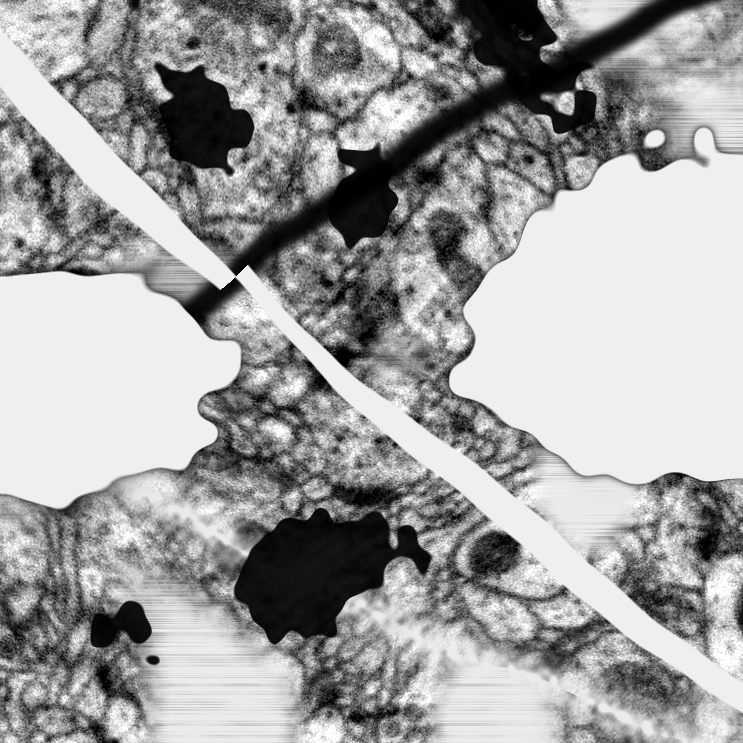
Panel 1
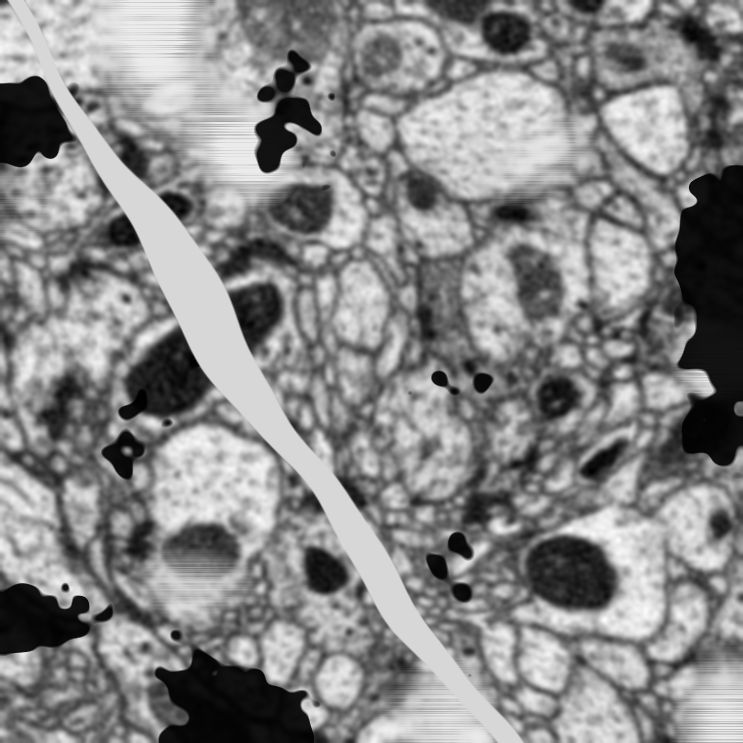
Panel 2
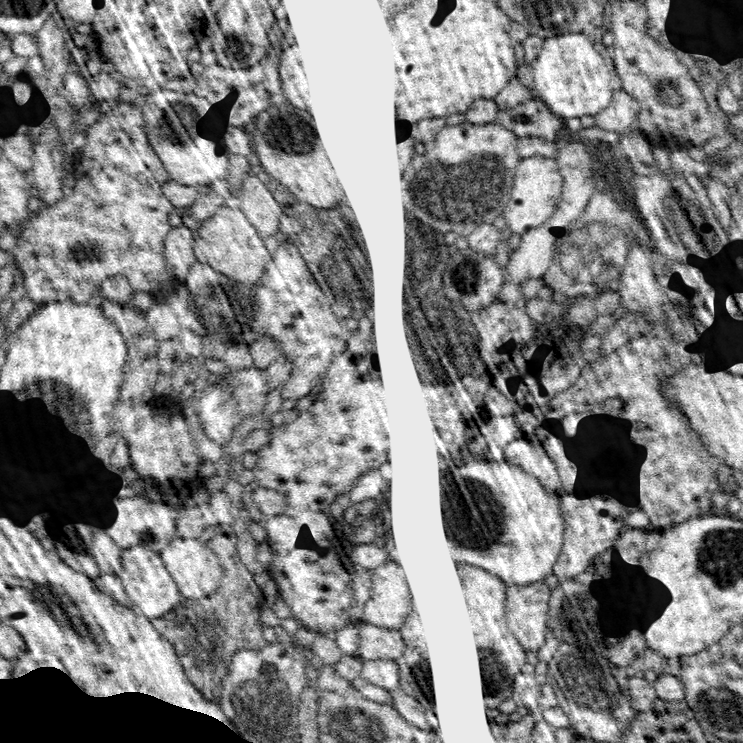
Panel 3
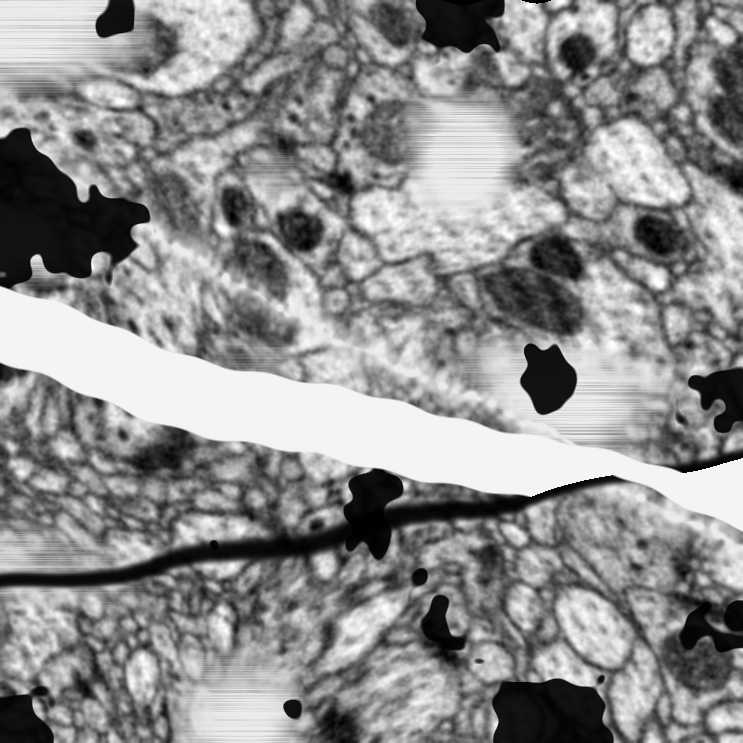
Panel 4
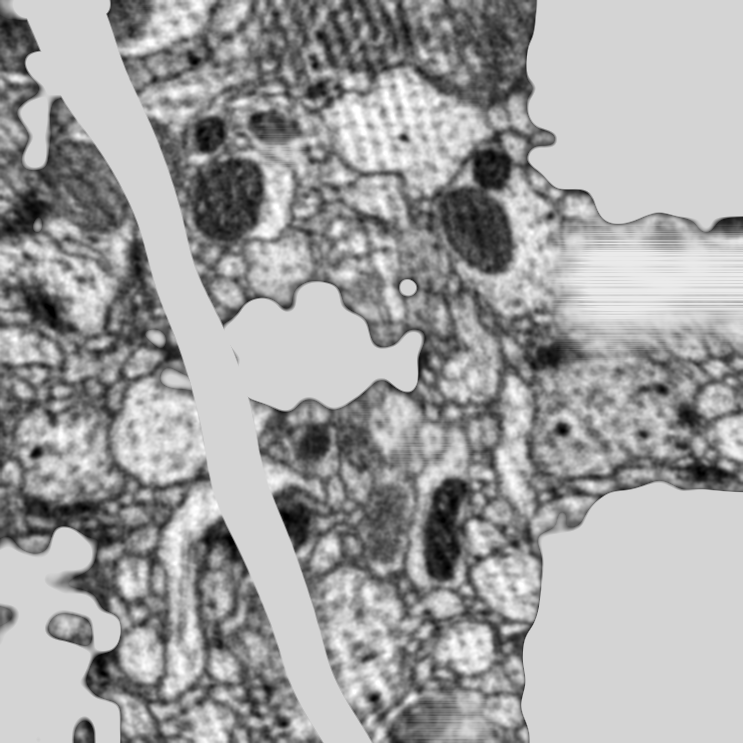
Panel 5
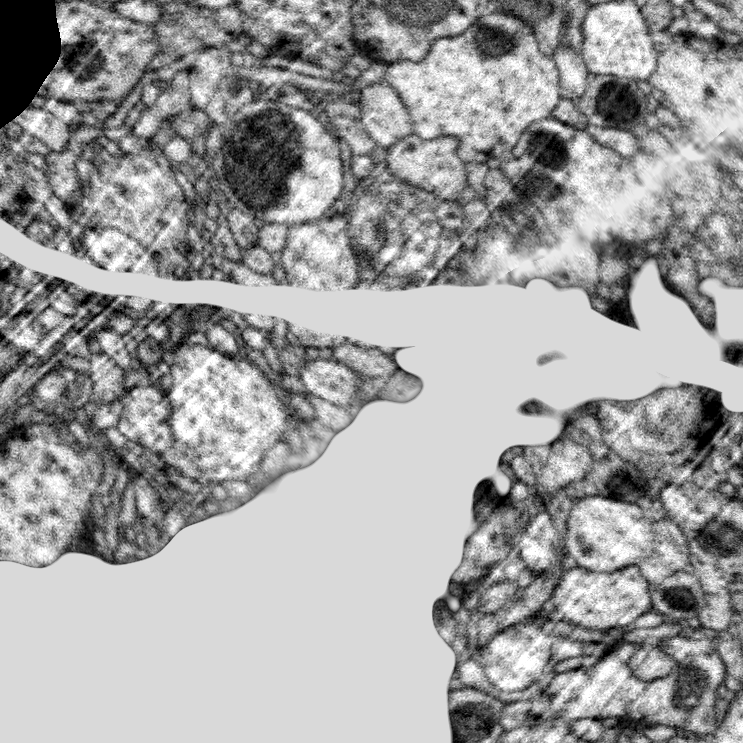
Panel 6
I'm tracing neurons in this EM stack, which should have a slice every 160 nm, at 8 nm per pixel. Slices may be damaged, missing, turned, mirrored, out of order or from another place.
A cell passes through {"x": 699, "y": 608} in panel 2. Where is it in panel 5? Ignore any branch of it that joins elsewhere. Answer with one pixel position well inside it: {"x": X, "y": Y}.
{"x": 519, "y": 587}

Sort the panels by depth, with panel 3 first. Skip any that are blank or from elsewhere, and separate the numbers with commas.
3, 2, 1, 6, 4, 5

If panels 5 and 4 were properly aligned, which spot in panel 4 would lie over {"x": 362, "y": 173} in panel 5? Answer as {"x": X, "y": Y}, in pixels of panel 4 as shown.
{"x": 378, "y": 268}

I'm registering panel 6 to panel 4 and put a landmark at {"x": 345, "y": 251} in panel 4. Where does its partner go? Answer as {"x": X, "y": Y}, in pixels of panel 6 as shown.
{"x": 366, "y": 118}

